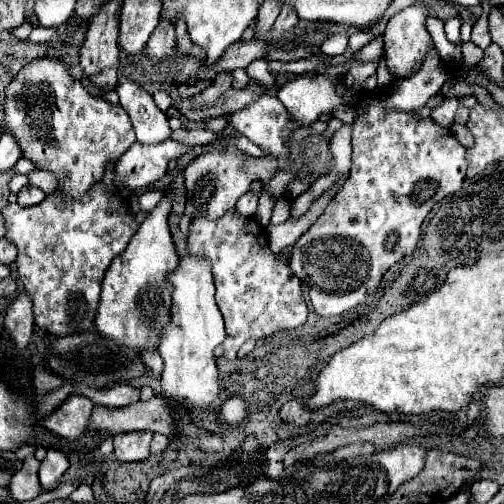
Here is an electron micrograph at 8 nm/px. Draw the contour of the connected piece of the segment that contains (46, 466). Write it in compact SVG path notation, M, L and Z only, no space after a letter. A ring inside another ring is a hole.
M48 450L46 458L44 458L42 466L40 466L40 472L38 472L42 488L46 492L54 490L66 470L68 470L68 458L58 450Z

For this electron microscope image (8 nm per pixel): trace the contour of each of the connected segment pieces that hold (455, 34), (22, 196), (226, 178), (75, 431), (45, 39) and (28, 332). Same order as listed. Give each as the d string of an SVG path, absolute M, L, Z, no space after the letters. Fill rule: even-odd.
M456 16L456 18L450 18L450 20L446 20L446 38L452 42L452 44L458 44L460 42L460 18Z
M24 186L20 192L18 192L18 204L20 206L36 206L40 204L42 200L46 198L46 194L40 190L40 188L34 188L34 186Z
M228 146L222 152L204 152L196 156L186 168L184 168L184 180L188 188L188 200L186 200L186 216L210 216L210 218L220 218L224 212L236 206L236 200L250 190L250 184L254 180L268 182L274 174L276 168L276 158L264 156L262 158L252 158L244 152L240 152L236 146Z
M84 396L68 398L60 408L56 408L56 412L42 420L42 424L66 440L78 440L88 432L92 408L94 404Z
M42 26L34 28L32 34L28 36L30 42L40 42L40 44L48 44L48 42L52 42L52 40L56 40L56 38L58 38L58 30L56 30L56 28L52 28L52 30L44 30Z
M22 292L6 310L4 326L10 332L16 350L24 350L34 334L34 314L32 314L32 298Z

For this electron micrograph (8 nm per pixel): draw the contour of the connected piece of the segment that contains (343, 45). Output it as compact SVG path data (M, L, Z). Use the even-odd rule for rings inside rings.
M332 34L324 40L320 50L326 56L336 56L336 54L344 54L346 48L348 48L348 34Z

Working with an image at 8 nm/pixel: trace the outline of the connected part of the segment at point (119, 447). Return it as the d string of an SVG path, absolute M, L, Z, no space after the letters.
M136 430L114 436L114 454L120 462L138 462L150 454L152 432Z

